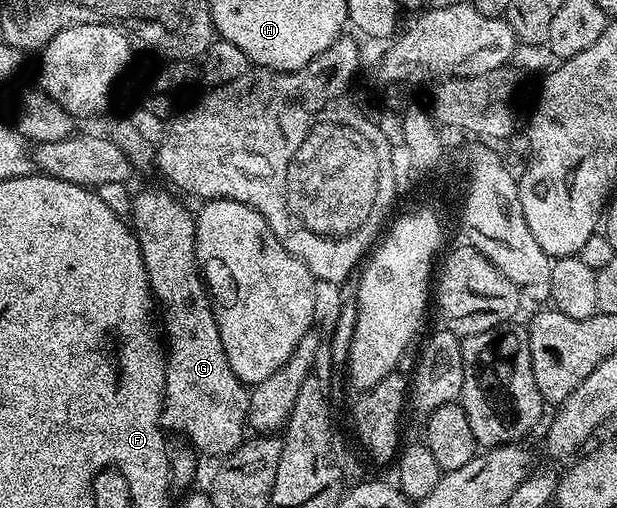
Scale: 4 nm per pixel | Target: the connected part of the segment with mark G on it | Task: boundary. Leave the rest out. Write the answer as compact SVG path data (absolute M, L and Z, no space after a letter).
M144 189L132 201L132 221L130 217L130 225L136 235L136 241L140 245L140 254L144 260L146 267L146 275L148 276L148 287L152 291L155 304L158 306L158 313L164 316L164 333L168 336L168 345L166 341L166 364L164 367L164 410L160 416L160 424L164 426L169 434L181 433L186 440L189 441L193 450L201 449L204 453L220 453L219 455L227 455L233 453L238 448L240 442L246 437L246 422L248 420L248 395L249 390L244 382L240 381L232 371L230 365L226 363L226 353L222 347L222 337L218 331L218 323L216 322L216 311L212 307L212 299L208 296L207 288L200 271L200 262L196 259L196 219L193 210L188 210L179 196L171 197L167 193L169 190L164 189Z

